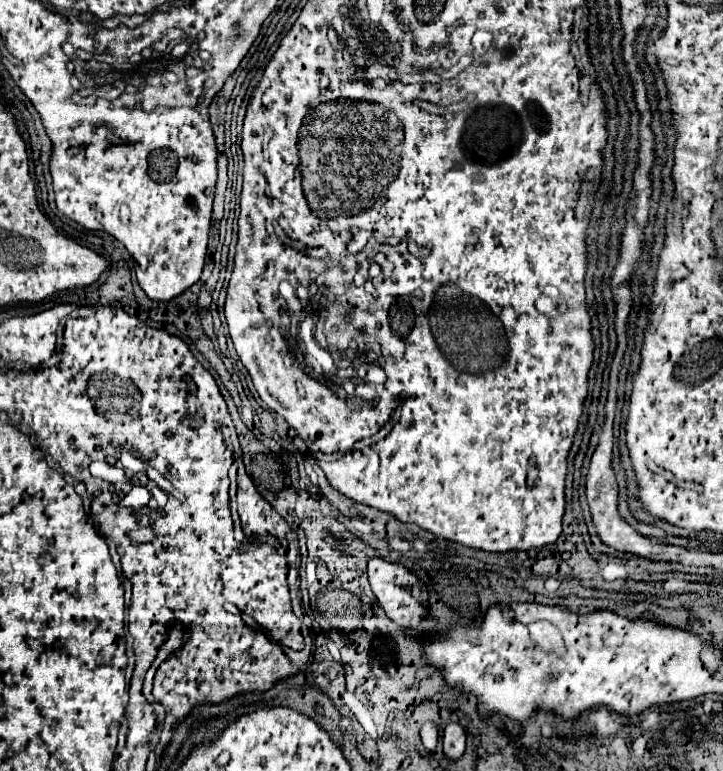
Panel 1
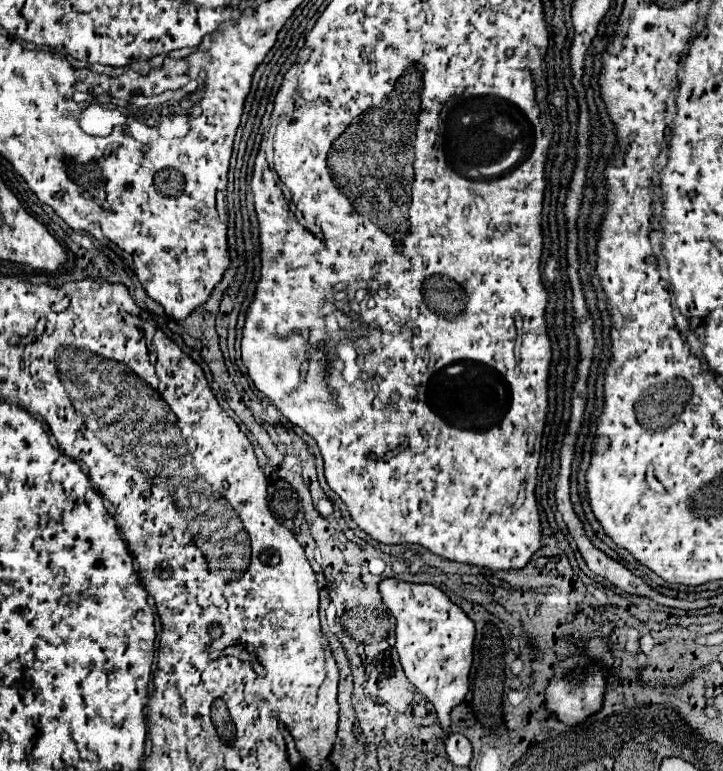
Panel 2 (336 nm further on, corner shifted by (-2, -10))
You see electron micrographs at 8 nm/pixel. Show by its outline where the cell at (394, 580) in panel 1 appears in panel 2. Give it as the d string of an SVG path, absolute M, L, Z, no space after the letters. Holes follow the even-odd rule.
M387 577L379 583L379 593L381 593L383 605L397 619L397 653L399 653L403 671L407 679L435 705L439 725L445 733L449 733L449 711L455 705L459 705L465 693L469 691L469 669L473 661L473 639L475 639L473 621L441 589L429 583L407 583L395 577Z

